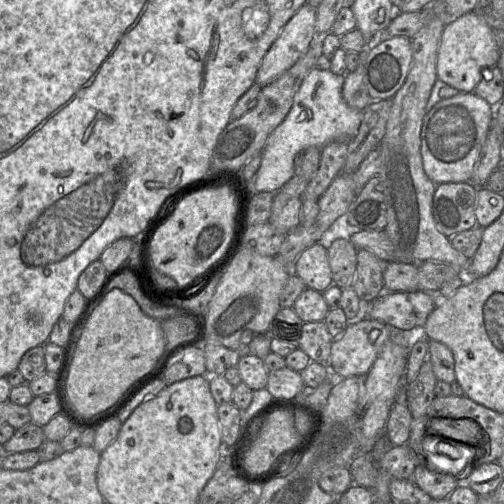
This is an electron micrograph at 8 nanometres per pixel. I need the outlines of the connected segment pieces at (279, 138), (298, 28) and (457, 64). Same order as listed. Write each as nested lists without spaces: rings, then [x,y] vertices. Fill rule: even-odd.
[[[314,67],[309,71],[294,95],[293,103],[287,116],[267,139],[261,152],[260,167],[254,178],[248,182],[251,194],[255,195],[258,192],[276,193],[279,191],[296,174],[294,158],[297,153],[303,152],[310,146],[322,149],[325,145],[335,140],[351,140],[357,134],[363,119],[363,112],[348,106],[343,99],[342,87],[344,80],[344,75],[336,75],[330,70],[321,70]]]
[[[306,2],[289,19],[262,59],[256,84],[261,87],[268,85],[308,51],[316,33],[316,8]]]
[[[474,11],[455,18],[444,26],[437,57],[437,79],[460,93],[474,92],[484,69],[492,69],[500,57],[495,31]]]

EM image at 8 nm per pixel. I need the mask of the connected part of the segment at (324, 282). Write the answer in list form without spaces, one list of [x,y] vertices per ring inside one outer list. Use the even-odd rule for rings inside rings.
[[[316,242],[305,249],[292,266],[295,273],[306,285],[319,292],[324,292],[333,285],[326,242]]]

